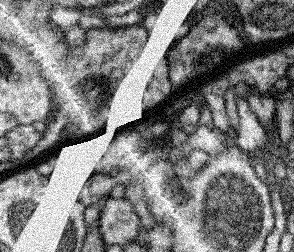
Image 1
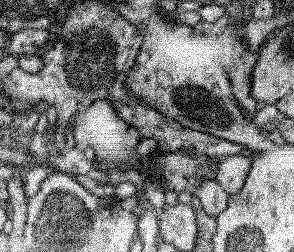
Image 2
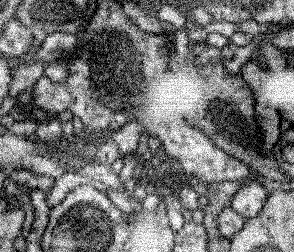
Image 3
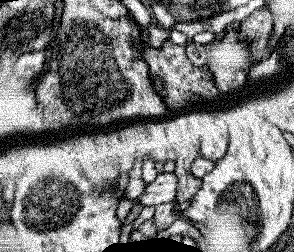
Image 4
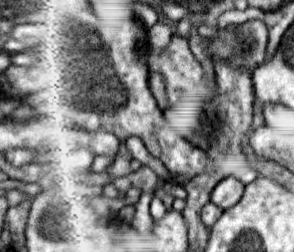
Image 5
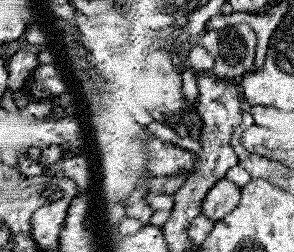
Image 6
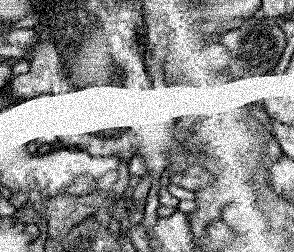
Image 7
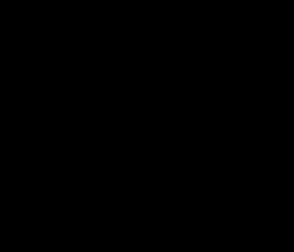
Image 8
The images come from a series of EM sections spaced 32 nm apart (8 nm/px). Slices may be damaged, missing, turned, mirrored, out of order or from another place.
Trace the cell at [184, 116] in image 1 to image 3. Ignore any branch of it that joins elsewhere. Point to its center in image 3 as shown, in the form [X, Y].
[106, 155]

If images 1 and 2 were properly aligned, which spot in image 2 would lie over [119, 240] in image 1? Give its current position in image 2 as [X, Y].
[181, 246]

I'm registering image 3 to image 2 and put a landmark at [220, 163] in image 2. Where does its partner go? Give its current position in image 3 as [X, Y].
[236, 189]

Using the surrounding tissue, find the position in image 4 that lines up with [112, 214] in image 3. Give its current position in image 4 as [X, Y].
[82, 184]

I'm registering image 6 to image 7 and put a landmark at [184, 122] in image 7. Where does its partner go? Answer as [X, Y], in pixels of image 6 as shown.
[164, 122]

